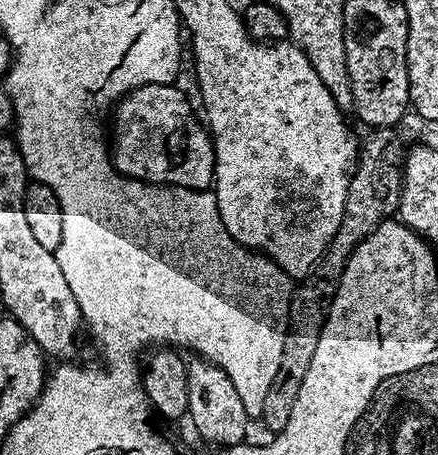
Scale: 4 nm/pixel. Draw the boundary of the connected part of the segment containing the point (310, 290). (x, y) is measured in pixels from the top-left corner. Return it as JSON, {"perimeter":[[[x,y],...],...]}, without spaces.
{"perimeter":[[[392,127],[373,128],[369,132],[372,134],[362,141],[356,169],[346,191],[342,223],[338,223],[338,231],[334,239],[330,239],[318,263],[292,290],[292,302],[288,308],[288,330],[284,332],[282,343],[282,363],[278,363],[278,375],[274,375],[274,383],[270,383],[270,391],[266,391],[266,399],[258,402],[260,417],[269,429],[269,434],[280,433],[282,427],[286,427],[286,419],[290,419],[290,407],[294,407],[294,399],[298,399],[298,387],[302,387],[302,379],[306,379],[306,370],[310,368],[310,359],[314,359],[318,339],[322,339],[324,321],[328,318],[334,295],[354,247],[358,247],[358,243],[362,243],[366,235],[373,233],[385,219],[397,216],[404,182],[406,145],[400,142],[396,132]]]}

